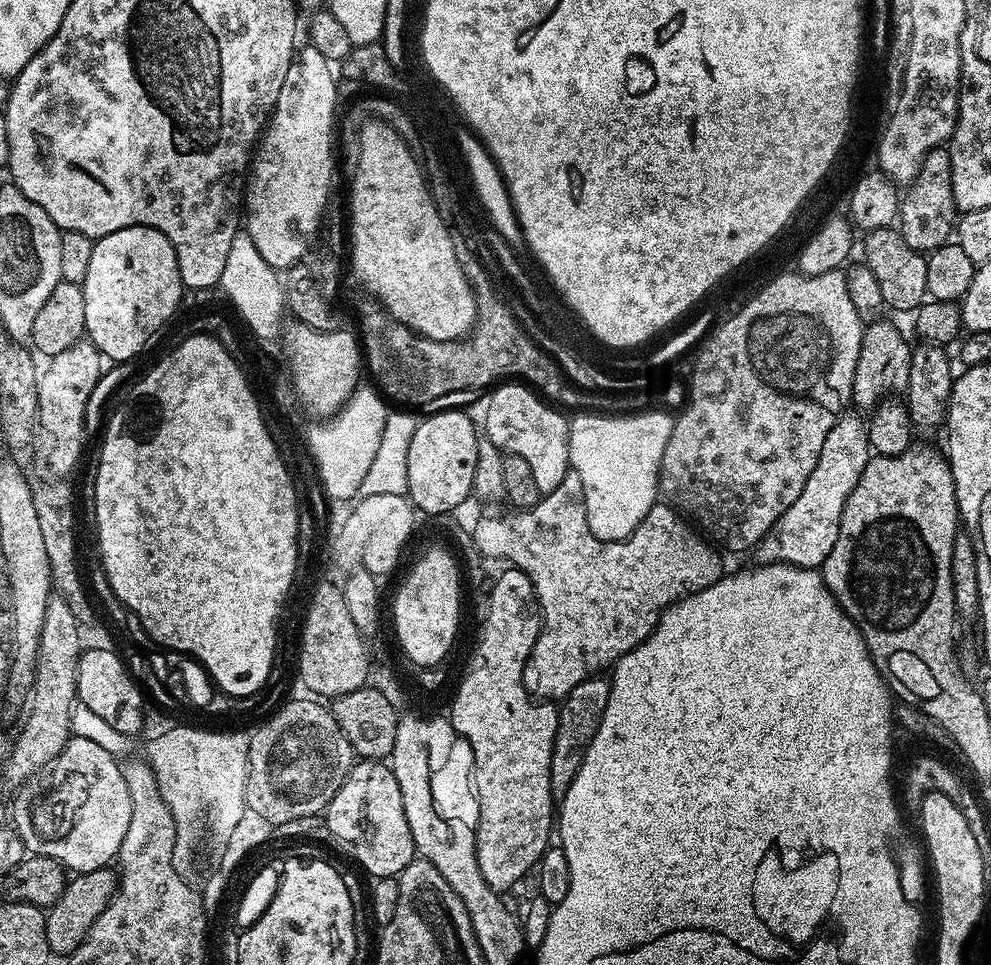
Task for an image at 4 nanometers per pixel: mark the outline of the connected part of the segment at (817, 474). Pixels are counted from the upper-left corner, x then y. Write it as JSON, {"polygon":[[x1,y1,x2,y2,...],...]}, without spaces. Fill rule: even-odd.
{"polygon":[[846,412,834,422,826,442,822,442,822,450,818,454,818,466,810,474,810,478,802,486,802,494,782,514,782,518,760,539,754,549,756,564,794,564,800,568,819,569,830,550,834,550,834,542,838,542,842,510,846,506,846,498,853,492,861,472,872,457,867,423]]}

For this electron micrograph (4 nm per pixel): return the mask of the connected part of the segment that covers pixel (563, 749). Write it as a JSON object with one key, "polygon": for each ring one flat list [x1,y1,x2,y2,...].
{"polygon":[[597,674,574,686,574,690,570,690,570,694,559,701,558,730,554,734,554,750,550,758,550,786,553,797,563,798,566,790,570,790,570,782,574,782,576,772,582,766,582,758,586,758,586,750,602,722,609,694,609,681,603,675]]}

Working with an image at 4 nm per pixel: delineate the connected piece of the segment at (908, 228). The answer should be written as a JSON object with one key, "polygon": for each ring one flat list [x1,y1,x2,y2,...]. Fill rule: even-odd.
{"polygon":[[944,150,928,152,920,163,918,174,911,184,907,185,906,195,900,201,898,231,914,250,931,254,934,249,949,243,954,232,954,217,957,212,952,197,952,171,948,153]]}

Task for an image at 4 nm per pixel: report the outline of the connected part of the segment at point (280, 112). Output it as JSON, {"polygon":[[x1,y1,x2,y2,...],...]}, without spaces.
{"polygon":[[313,46,301,47,292,57,286,82,278,90,278,102,265,127,268,140,264,140,260,160,256,160,256,173,252,175,252,232,248,236,264,261,277,270,301,259,300,264,309,255,308,243,320,228,332,192,332,179,336,176,332,135,338,132,336,76,332,68,321,50]]}

